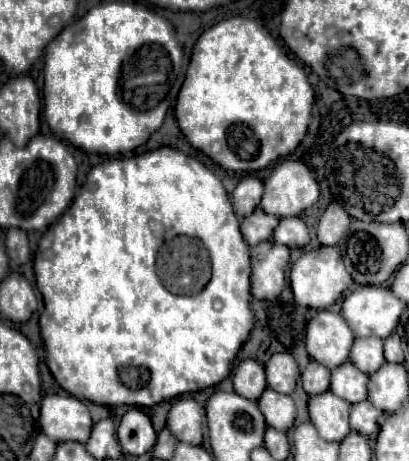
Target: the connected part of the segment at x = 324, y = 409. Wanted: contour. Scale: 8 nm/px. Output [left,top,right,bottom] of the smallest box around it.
[308,390,350,442]

